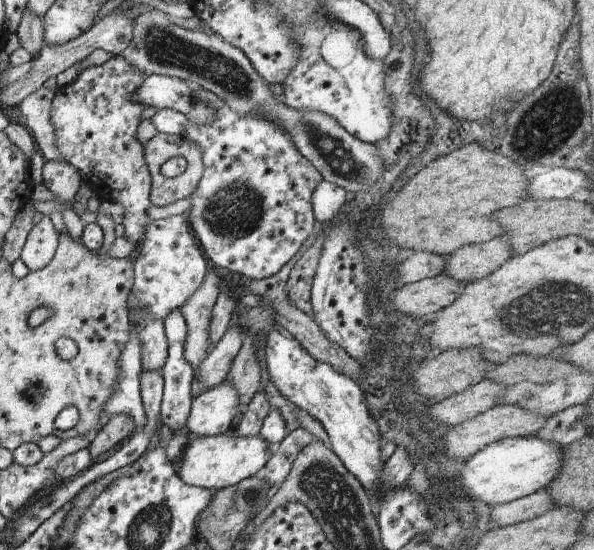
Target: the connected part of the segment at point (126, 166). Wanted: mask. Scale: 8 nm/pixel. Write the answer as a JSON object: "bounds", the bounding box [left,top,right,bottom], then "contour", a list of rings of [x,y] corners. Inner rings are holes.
{"bounds":[52,53,152,262],"contour":[[[121,53],[116,54],[108,65],[87,67],[75,81],[58,88],[52,100],[52,123],[56,130],[56,145],[69,164],[80,173],[81,178],[94,186],[109,186],[114,192],[114,200],[122,204],[124,210],[121,223],[125,227],[125,237],[134,242],[136,248],[128,259],[133,262],[140,251],[144,239],[144,228],[148,223],[146,210],[151,204],[152,178],[145,159],[145,146],[138,139],[138,128],[144,123],[145,106],[135,98],[148,74],[136,69]]]}

